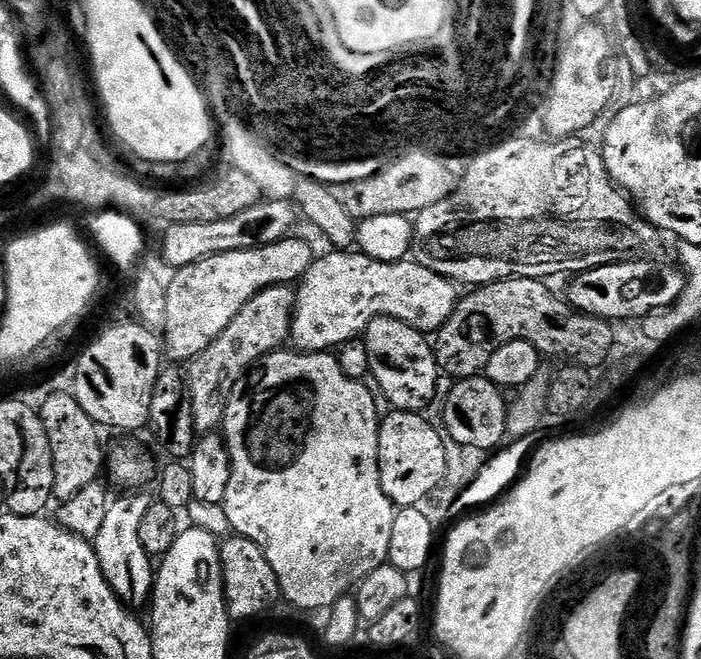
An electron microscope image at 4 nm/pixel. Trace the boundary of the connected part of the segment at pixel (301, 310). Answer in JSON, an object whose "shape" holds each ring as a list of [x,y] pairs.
{"shape":[[[328,250],[325,256],[317,255],[309,270],[299,281],[296,293],[296,308],[292,312],[292,330],[290,344],[293,349],[302,352],[326,352],[336,350],[341,345],[363,337],[370,322],[379,316],[389,316],[406,322],[425,334],[435,333],[450,318],[458,303],[457,285],[445,276],[426,270],[426,266],[411,259],[390,262],[378,262],[374,258],[357,254],[352,250]]]}

